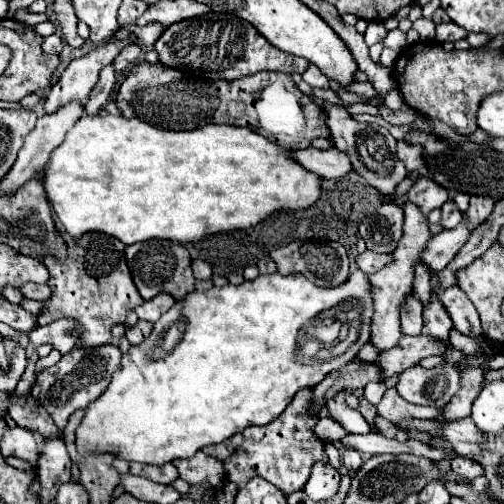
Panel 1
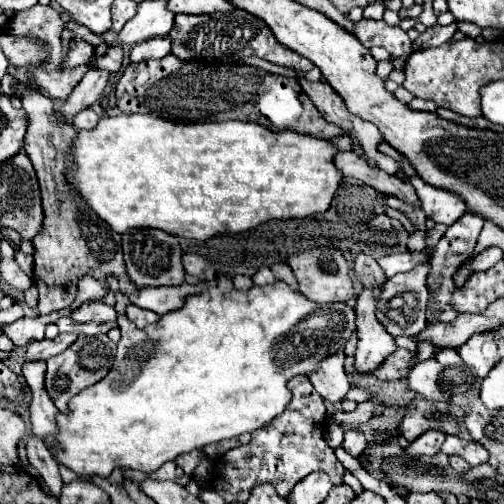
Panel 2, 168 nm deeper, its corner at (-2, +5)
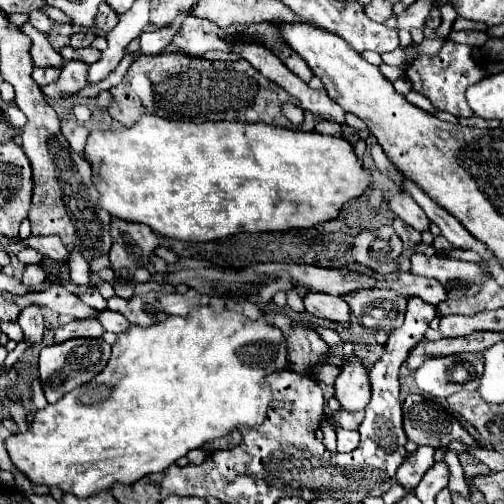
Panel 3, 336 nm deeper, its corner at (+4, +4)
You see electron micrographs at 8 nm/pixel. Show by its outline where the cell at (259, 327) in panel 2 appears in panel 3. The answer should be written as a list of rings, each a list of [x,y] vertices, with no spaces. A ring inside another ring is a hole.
[[[199,307],[187,317],[171,315],[167,321],[147,329],[133,325],[117,337],[107,367],[89,385],[85,383],[57,403],[39,409],[27,433],[5,439],[5,449],[13,465],[33,485],[59,487],[75,497],[91,497],[111,489],[115,483],[133,485],[145,475],[165,471],[191,449],[227,435],[237,425],[261,425],[273,401],[265,375],[273,373],[273,369],[283,369],[285,361],[285,337],[279,329],[267,325],[263,315],[257,321],[249,321],[235,311],[215,313],[211,307]],[[261,343],[273,351],[259,351]]]

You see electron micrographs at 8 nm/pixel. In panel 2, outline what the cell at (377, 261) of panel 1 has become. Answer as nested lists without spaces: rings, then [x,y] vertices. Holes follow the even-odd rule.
[[[401,252],[401,254],[383,256],[377,262],[383,268],[385,276],[391,278],[391,276],[395,276],[399,272],[409,272],[411,268],[415,268],[423,260],[425,260],[425,254],[423,252]]]

